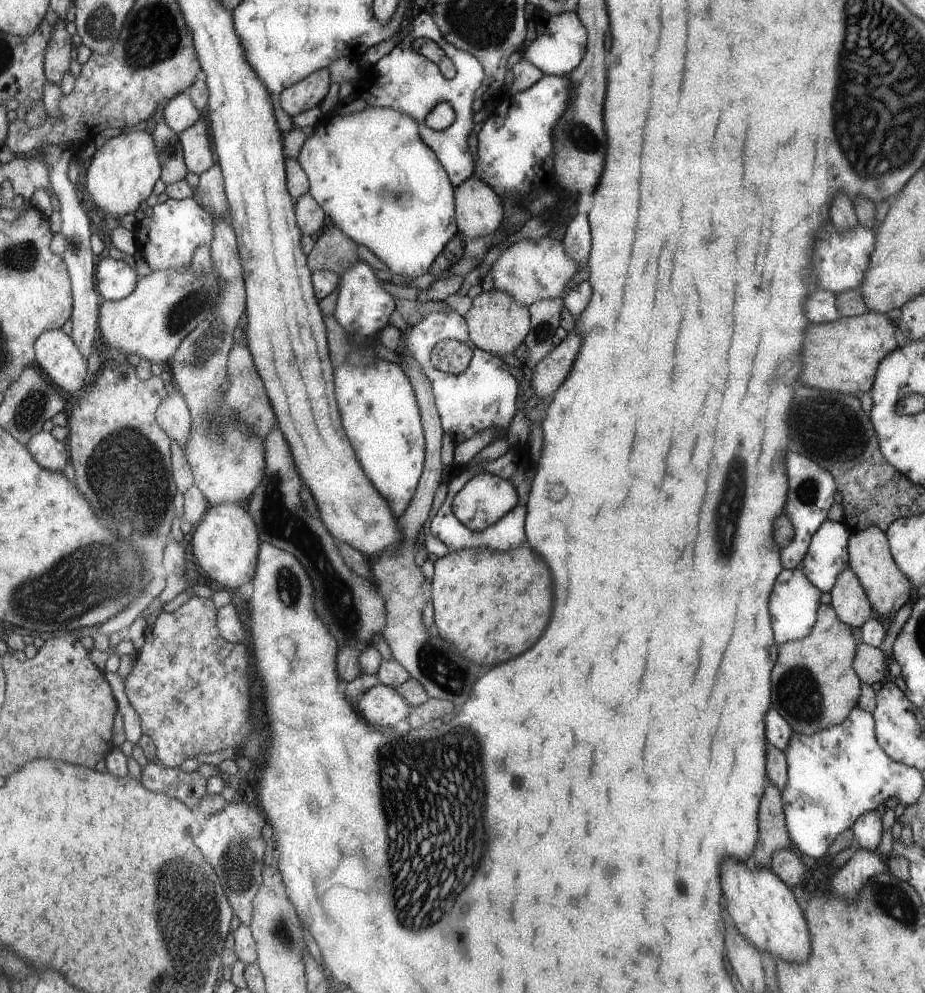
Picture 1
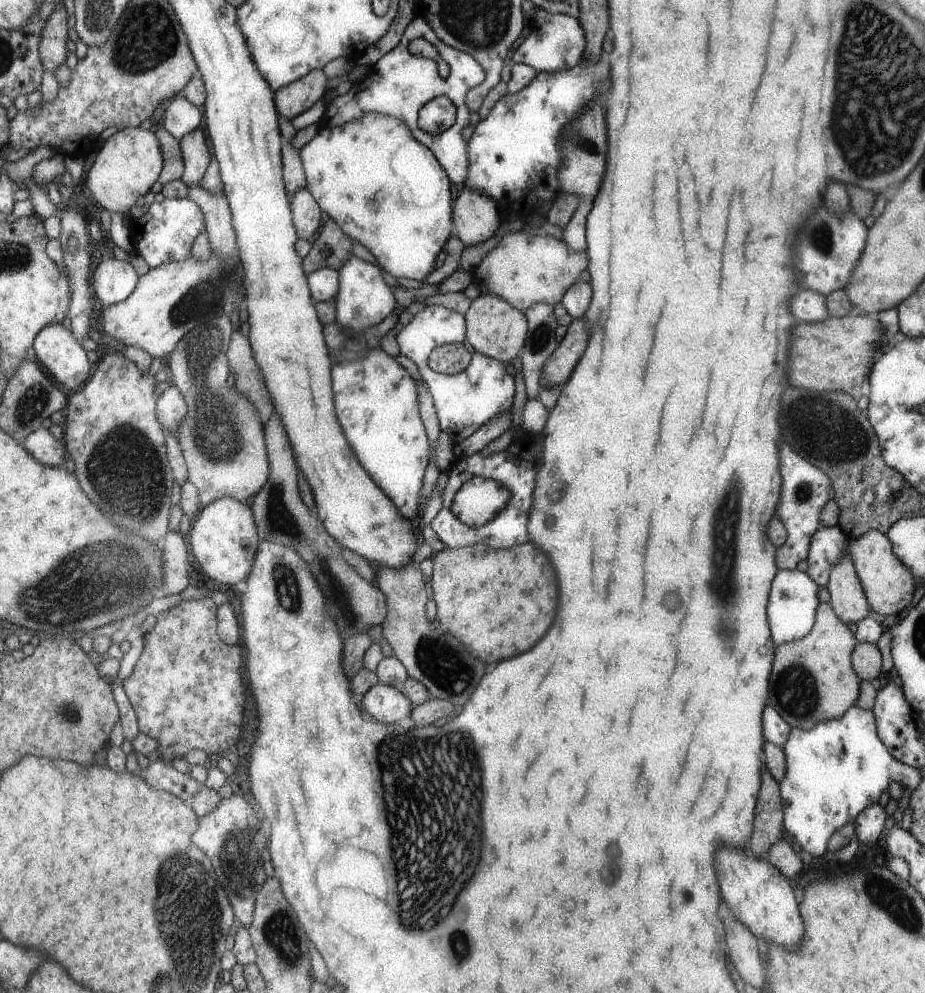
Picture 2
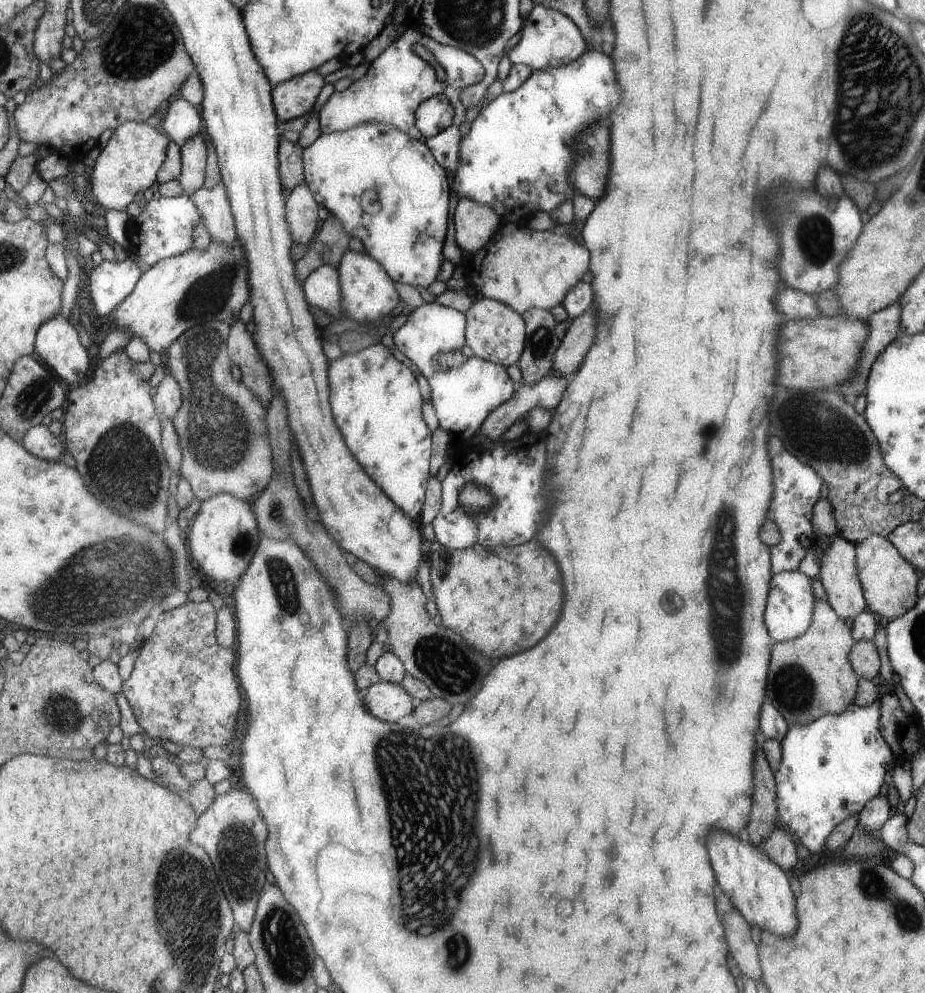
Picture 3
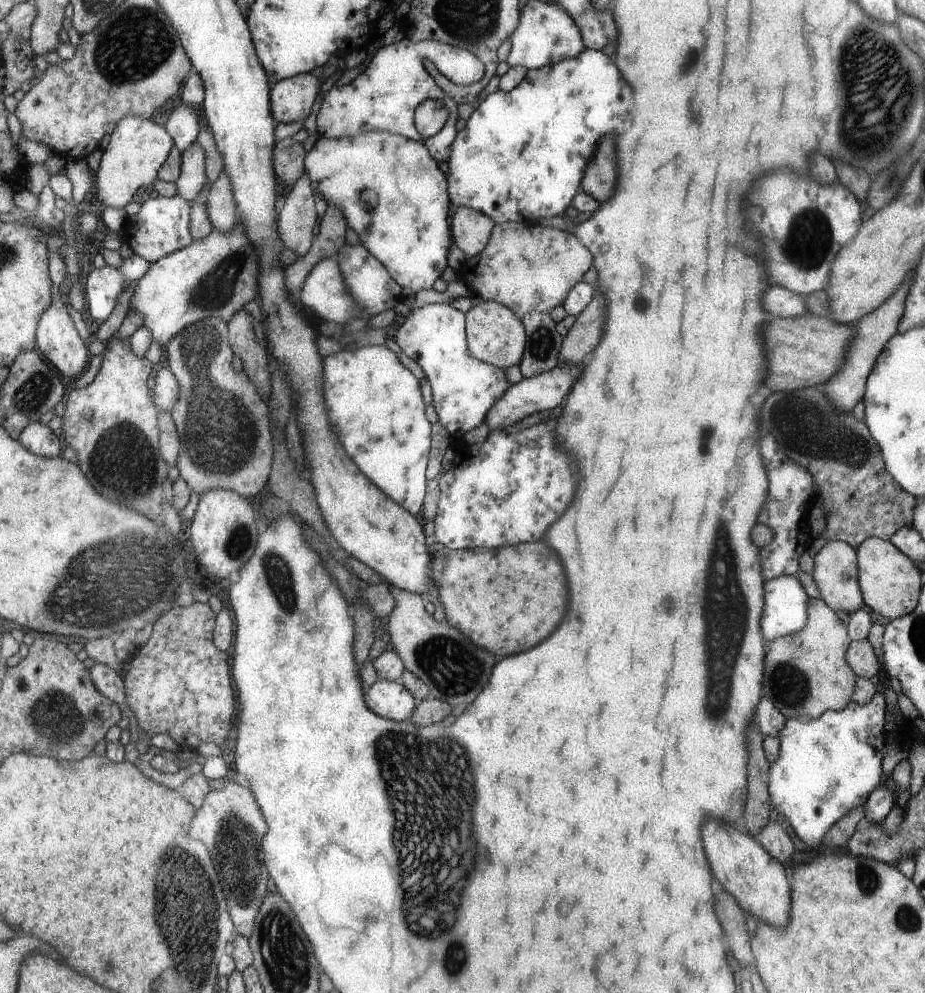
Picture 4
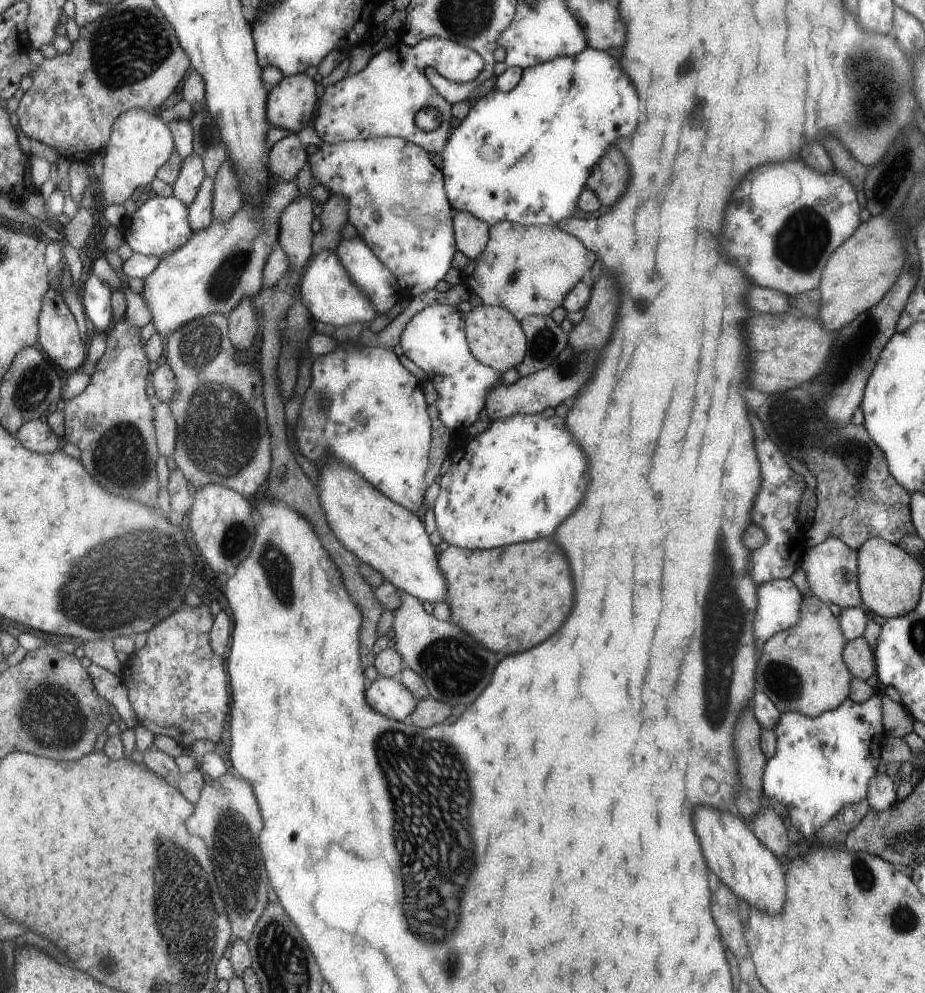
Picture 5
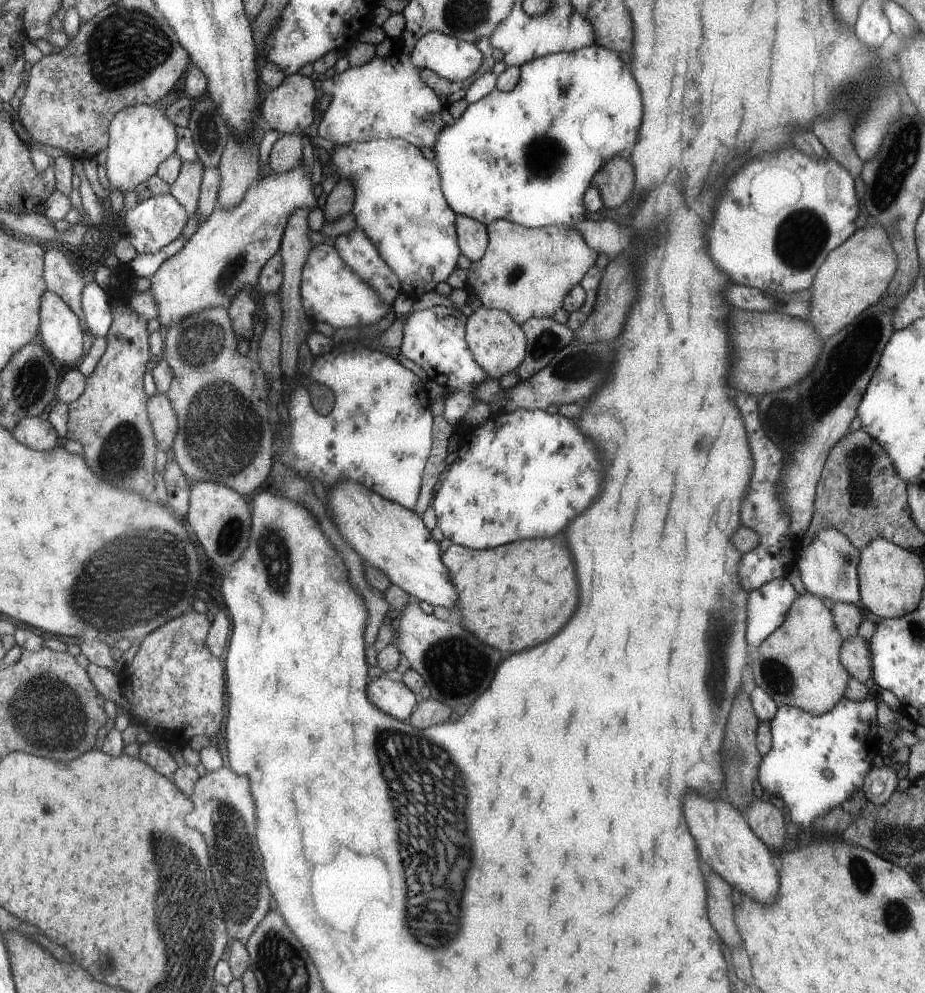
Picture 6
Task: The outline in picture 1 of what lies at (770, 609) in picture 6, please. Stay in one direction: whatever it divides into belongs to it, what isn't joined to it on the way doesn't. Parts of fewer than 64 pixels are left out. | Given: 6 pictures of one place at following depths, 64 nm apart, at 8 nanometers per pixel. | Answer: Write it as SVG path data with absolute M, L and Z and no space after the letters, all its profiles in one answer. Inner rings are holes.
M796 569L783 570L773 585L775 594L771 594L771 622L775 622L775 642L783 644L787 640L807 637L814 627L815 610L820 606L821 591Z

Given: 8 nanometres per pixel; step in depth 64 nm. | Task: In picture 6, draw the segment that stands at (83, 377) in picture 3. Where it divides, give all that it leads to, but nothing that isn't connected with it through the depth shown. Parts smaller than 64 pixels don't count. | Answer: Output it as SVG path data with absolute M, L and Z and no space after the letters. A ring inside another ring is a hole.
M48 290L42 298L40 341L64 369L72 369L84 358L85 329L75 310Z

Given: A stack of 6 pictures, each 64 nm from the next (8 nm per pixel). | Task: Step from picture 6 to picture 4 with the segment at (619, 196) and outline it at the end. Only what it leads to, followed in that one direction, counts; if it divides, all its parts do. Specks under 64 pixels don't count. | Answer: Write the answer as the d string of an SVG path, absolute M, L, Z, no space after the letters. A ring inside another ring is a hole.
M607 136L599 142L599 150L595 150L595 158L591 158L586 166L581 191L590 194L599 204L603 204L609 196L613 196L615 182L617 182L615 142L613 138Z

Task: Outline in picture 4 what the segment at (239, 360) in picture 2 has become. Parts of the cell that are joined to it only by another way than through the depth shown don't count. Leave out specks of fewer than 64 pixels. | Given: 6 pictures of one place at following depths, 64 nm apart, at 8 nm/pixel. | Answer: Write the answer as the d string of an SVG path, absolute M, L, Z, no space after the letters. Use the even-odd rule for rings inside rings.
M242 308L234 314L234 317L227 322L229 327L229 343L231 350L235 353L235 358L240 359L242 371L247 374L247 378L251 378L255 382L255 386L259 386L259 394L265 394L269 392L269 376L267 376L267 360L265 360L265 350L263 346L255 340L255 334L253 334L253 318L245 312Z

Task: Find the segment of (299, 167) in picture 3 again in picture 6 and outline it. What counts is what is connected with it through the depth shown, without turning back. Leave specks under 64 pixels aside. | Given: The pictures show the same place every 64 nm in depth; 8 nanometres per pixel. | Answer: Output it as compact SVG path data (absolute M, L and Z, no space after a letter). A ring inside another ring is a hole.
M295 133L279 135L270 148L266 171L285 174L291 168L295 168L301 162L301 150L303 150L300 137Z

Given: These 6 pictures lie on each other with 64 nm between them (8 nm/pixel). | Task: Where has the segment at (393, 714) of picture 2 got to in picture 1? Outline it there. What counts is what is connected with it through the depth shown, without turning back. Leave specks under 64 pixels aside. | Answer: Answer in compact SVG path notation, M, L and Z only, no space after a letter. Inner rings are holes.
M379 683L366 690L355 702L355 710L367 723L373 721L375 726L392 727L404 720L410 709L409 703L398 691Z

